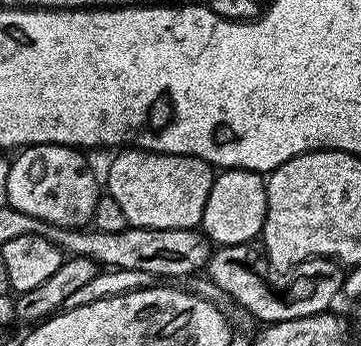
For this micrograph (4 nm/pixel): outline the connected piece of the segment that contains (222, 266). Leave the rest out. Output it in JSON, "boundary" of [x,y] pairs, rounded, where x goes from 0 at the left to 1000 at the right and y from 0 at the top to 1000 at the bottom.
{"boundary":[[[626,708],[601,717],[579,743],[571,769],[573,801],[604,829],[615,829],[673,887],[679,908],[704,913],[720,934],[837,922],[911,902],[920,867],[947,847],[956,792],[945,769],[917,743],[870,743],[823,766],[795,795],[776,795],[753,824],[759,780],[717,717],[687,708]]]}

